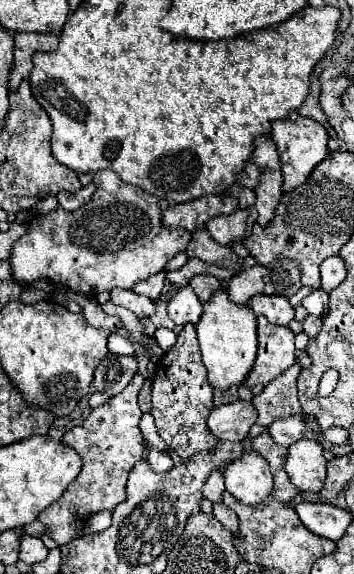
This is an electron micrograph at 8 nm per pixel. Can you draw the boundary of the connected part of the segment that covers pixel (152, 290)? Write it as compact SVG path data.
M160 271L160 273L156 273L156 275L152 275L152 277L144 279L144 281L140 281L140 283L134 287L134 291L136 291L138 295L146 295L146 297L150 297L152 301L156 301L156 299L160 297L160 293L162 293L164 279L166 279L166 275L164 275L164 271Z

